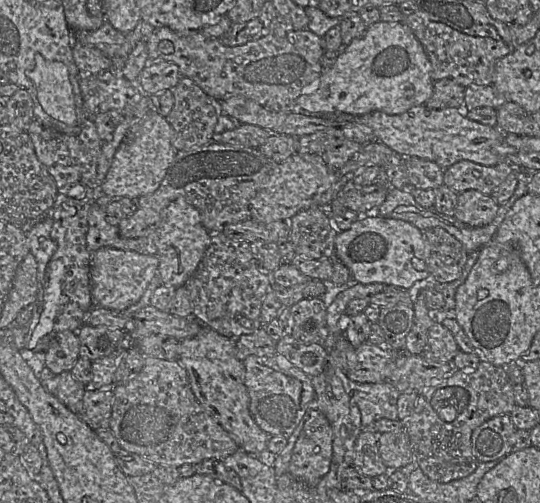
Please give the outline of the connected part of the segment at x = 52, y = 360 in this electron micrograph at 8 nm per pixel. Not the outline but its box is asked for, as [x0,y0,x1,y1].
[48,331,81,372]

